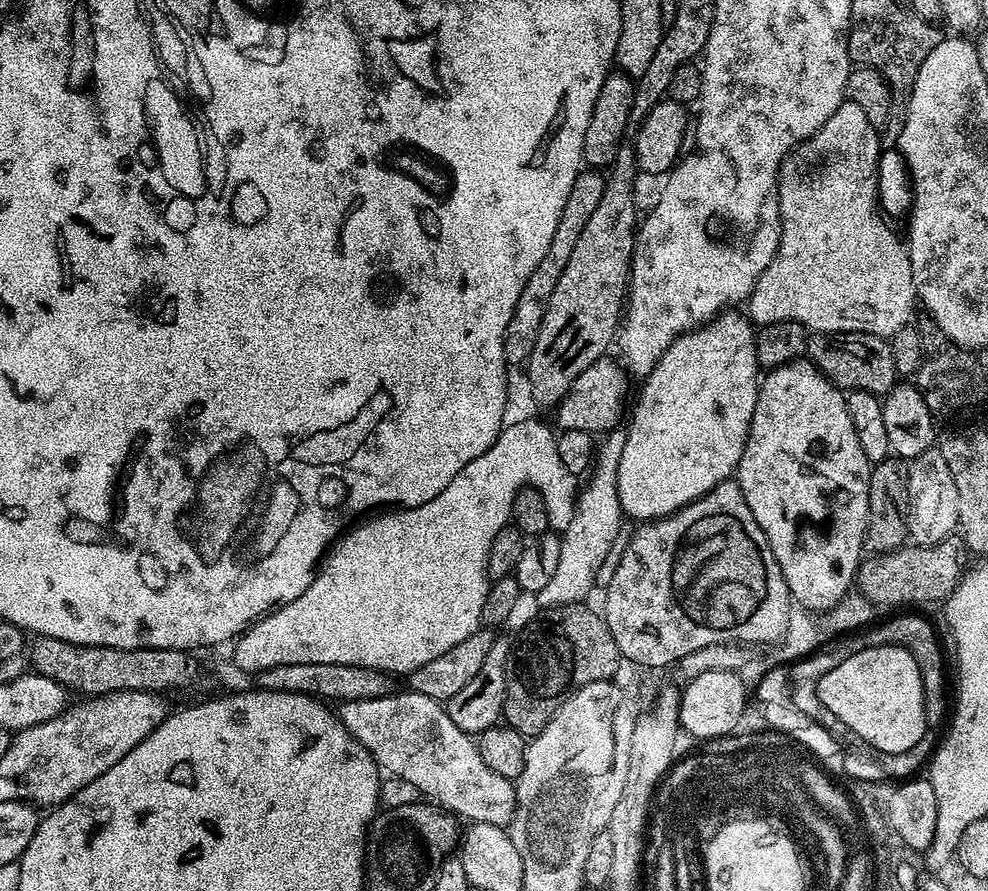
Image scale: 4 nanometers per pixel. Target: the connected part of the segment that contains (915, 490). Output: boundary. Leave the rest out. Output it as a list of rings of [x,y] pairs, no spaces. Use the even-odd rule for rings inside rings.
[[[938,448],[923,452],[909,465],[910,483],[907,500],[907,534],[909,545],[928,547],[944,541],[957,529],[958,488],[950,466]]]

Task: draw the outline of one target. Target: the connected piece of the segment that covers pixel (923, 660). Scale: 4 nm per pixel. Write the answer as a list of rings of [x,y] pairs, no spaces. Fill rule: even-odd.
[[[892,614],[885,624],[877,623],[875,626],[865,627],[863,630],[854,631],[837,639],[827,650],[816,650],[811,655],[797,659],[795,663],[804,676],[816,676],[816,674],[830,674],[834,666],[842,666],[850,654],[858,654],[867,648],[873,648],[879,644],[897,644],[910,654],[914,654],[914,662],[918,662],[920,673],[922,674],[922,690],[924,691],[924,709],[926,710],[926,722],[938,720],[945,723],[946,713],[950,708],[950,692],[944,685],[944,652],[940,649],[940,640],[936,637],[936,632],[932,629],[932,624],[924,616],[900,616],[904,614]],[[877,627],[877,628],[876,628]],[[948,708],[948,709],[947,709]],[[946,711],[946,712],[945,712]]]

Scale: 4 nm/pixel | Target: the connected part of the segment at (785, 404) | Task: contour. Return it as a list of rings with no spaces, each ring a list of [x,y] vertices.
[[[801,358],[791,360],[771,369],[768,376],[759,381],[756,393],[756,405],[752,415],[752,425],[748,431],[748,441],[744,443],[744,453],[740,464],[736,467],[734,479],[739,484],[742,494],[746,498],[746,506],[750,506],[750,514],[754,514],[754,522],[762,526],[766,534],[766,542],[770,542],[770,550],[774,550],[774,558],[782,570],[782,578],[786,578],[788,591],[797,605],[809,608],[809,613],[823,614],[844,599],[853,591],[856,584],[856,571],[860,569],[862,553],[865,551],[864,532],[868,529],[868,483],[872,473],[872,464],[862,454],[862,445],[858,443],[858,434],[854,434],[854,422],[850,422],[850,410],[846,410],[846,396],[837,388],[811,360]]]

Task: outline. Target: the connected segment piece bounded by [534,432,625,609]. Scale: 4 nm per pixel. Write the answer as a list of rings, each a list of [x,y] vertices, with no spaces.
[[[612,432],[605,435],[603,440],[590,474],[592,478],[585,488],[583,485],[577,497],[574,519],[564,533],[561,533],[559,558],[554,576],[550,578],[547,586],[542,586],[542,590],[535,593],[534,600],[540,603],[541,609],[557,608],[563,604],[578,604],[589,599],[587,596],[592,592],[596,576],[618,538],[622,522],[624,523],[618,498],[617,474],[625,436],[622,432]]]

